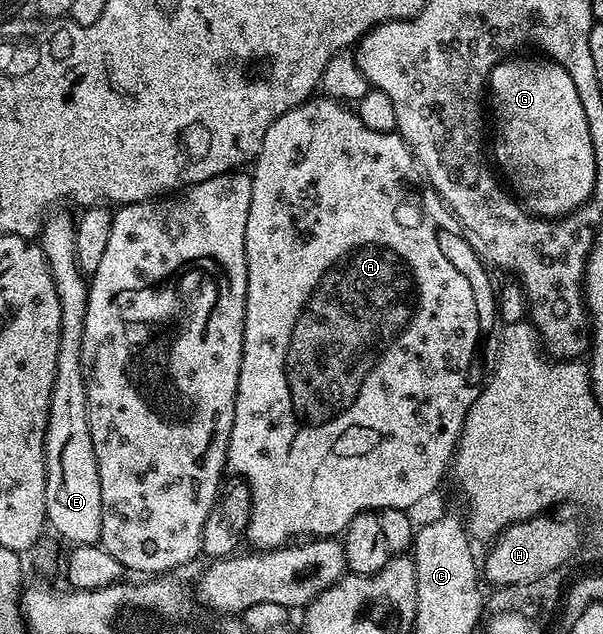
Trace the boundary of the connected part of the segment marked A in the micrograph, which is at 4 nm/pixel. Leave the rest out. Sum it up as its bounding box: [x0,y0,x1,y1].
[225,96,499,552]

